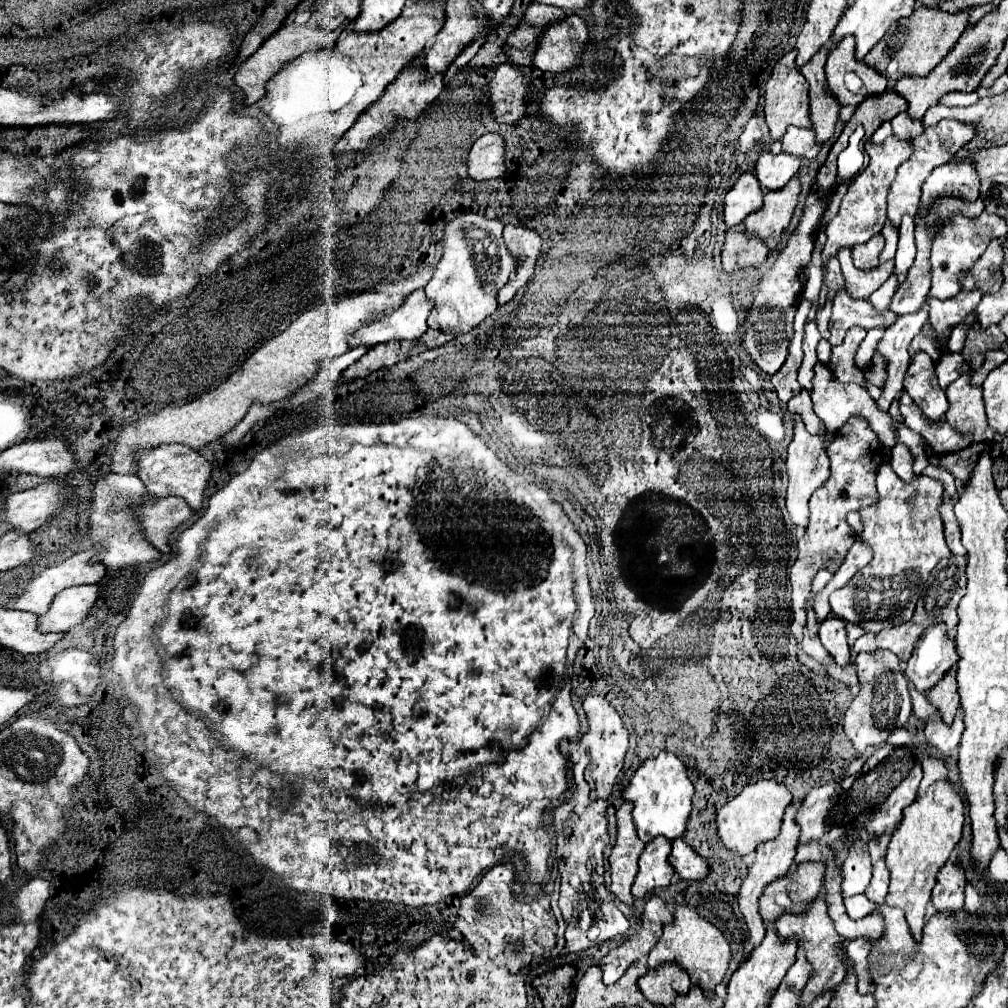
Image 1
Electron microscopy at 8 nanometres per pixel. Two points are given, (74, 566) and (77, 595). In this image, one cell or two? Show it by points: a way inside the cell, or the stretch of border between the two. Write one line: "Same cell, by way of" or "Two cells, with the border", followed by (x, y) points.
Two cells, with the border (42, 614), (47, 612), (51, 601), (64, 588), (97, 584)

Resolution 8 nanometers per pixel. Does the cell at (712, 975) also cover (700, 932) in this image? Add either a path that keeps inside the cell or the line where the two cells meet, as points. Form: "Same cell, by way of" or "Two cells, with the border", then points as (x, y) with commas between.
Same cell, by way of (712, 973), (706, 964)

